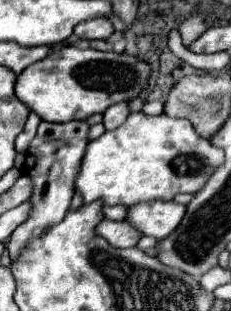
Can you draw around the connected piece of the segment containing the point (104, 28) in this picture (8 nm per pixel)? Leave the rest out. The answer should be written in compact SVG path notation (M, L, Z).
M91 19L91 21L83 21L75 27L75 35L79 39L109 39L113 35L113 25L109 19Z

